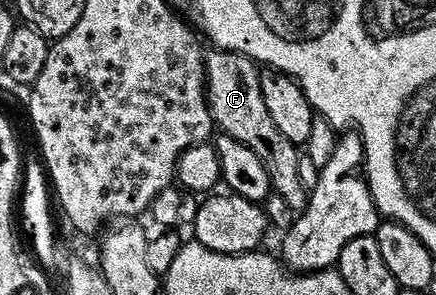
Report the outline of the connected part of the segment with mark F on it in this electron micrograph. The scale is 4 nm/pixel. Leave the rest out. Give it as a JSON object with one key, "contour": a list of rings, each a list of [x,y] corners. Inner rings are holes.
{"contour":[[[218,48],[212,49],[206,55],[205,65],[207,103],[211,109],[212,123],[222,133],[245,144],[245,148],[250,148],[257,156],[257,160],[265,164],[272,191],[281,195],[296,212],[303,210],[307,207],[309,192],[305,184],[301,184],[301,176],[297,176],[297,160],[301,150],[296,143],[285,140],[285,136],[281,136],[277,124],[273,124],[273,119],[265,109],[265,99],[261,96],[260,67],[243,54],[234,54],[231,50]]]}

